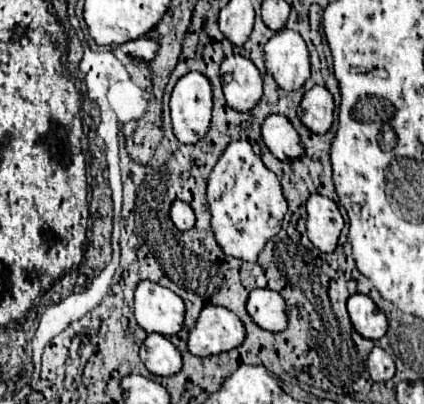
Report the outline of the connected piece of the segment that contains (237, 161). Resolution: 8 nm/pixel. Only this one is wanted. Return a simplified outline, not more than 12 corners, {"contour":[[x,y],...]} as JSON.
{"contour":[[232,141],[208,177],[222,253],[254,263],[288,211],[278,177]]}

